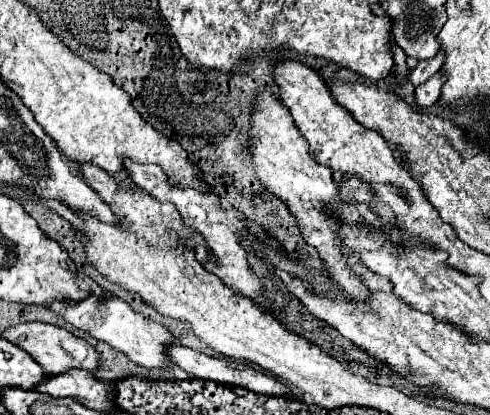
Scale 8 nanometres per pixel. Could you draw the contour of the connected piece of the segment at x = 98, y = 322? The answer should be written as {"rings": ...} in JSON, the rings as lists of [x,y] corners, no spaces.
{"rings":[[[109,292],[103,296],[103,300],[93,294],[79,302],[63,300],[63,320],[101,342],[107,342],[115,350],[121,350],[133,362],[137,362],[145,368],[161,368],[161,366],[169,364],[165,358],[165,348],[175,342],[171,332],[167,328],[163,328],[163,324],[151,322],[149,318],[141,316],[125,300],[121,300]]]}

